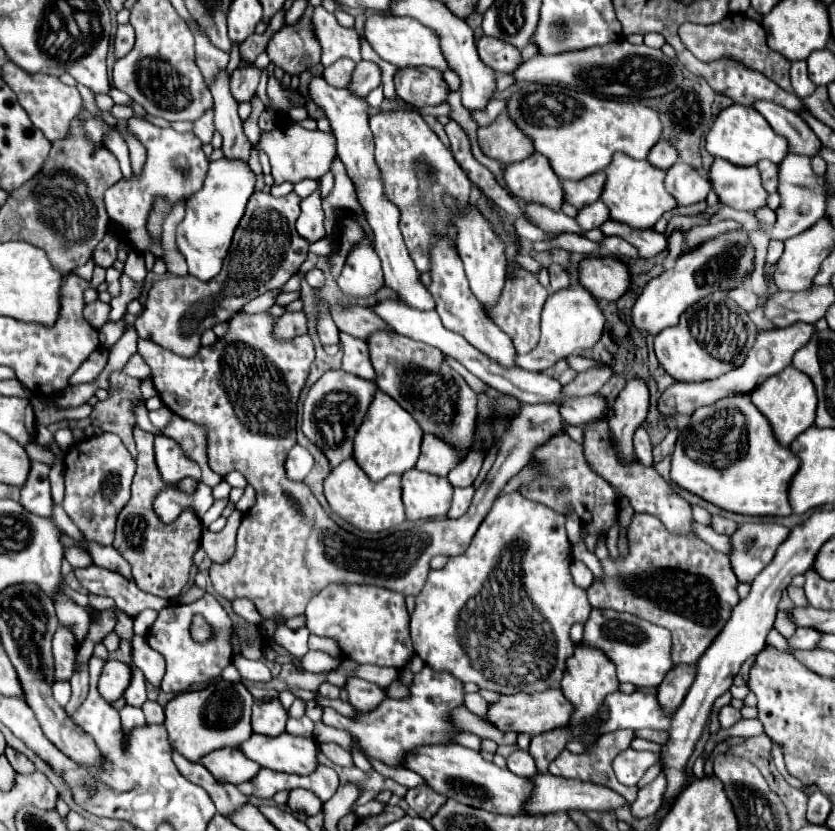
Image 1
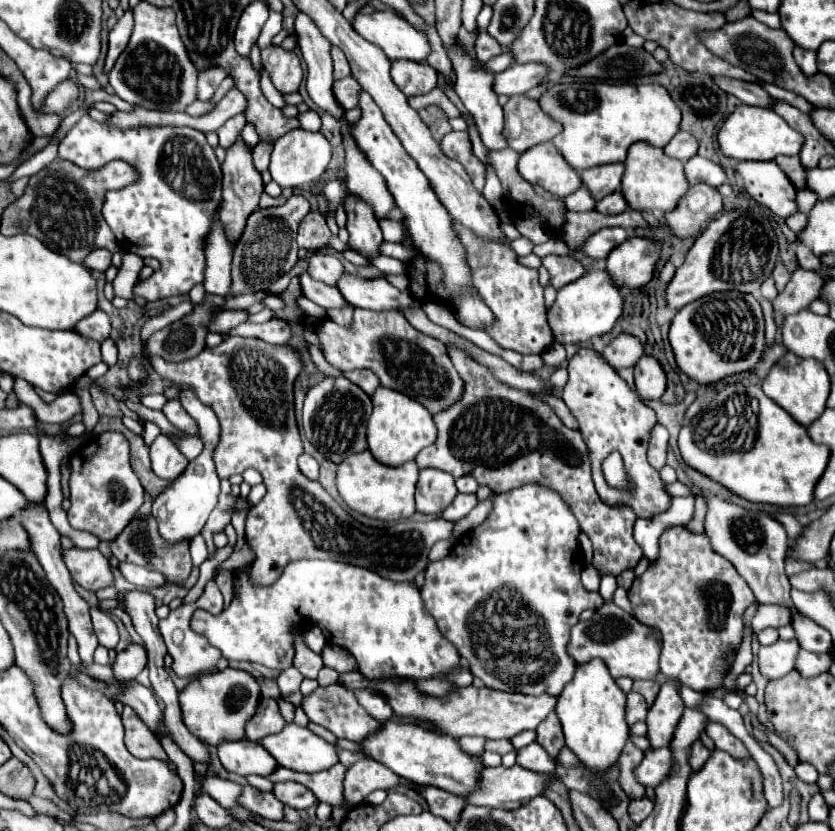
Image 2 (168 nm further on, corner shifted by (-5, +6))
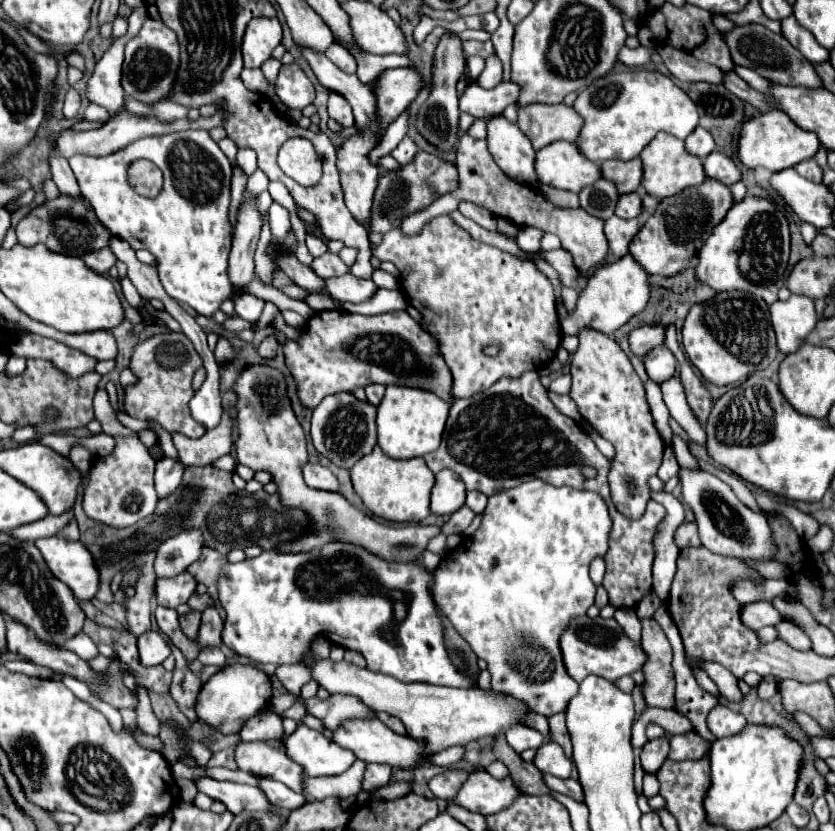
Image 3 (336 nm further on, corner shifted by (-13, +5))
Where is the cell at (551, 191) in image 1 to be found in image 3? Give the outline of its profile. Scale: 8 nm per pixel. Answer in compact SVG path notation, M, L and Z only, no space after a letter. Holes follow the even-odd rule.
M552 142L536 152L538 178L554 188L580 192L602 178L600 166L584 158L574 142Z

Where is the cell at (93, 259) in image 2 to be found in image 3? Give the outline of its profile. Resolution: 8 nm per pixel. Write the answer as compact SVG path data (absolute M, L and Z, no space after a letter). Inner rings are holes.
M102 248L102 250L96 250L96 252L88 252L88 254L82 256L82 260L84 260L84 264L88 268L92 268L98 274L106 274L116 264L116 256L112 254L110 248Z

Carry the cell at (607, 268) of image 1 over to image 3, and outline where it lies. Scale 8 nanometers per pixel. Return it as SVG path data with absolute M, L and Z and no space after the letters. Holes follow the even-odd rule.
M706 178L698 186L684 188L676 196L666 196L658 202L656 212L648 218L648 222L632 240L630 254L636 258L638 264L642 264L644 270L648 270L648 274L674 276L684 270L686 258L698 254L698 250L704 246L716 224L724 220L732 204L732 190L726 184L720 184L712 178Z

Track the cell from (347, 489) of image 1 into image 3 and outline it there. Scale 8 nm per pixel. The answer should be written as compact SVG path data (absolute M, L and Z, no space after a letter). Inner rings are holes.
M376 444L374 450L362 456L350 470L356 494L364 506L376 516L390 522L420 522L430 514L430 490L434 486L434 474L422 458L394 460L382 452Z

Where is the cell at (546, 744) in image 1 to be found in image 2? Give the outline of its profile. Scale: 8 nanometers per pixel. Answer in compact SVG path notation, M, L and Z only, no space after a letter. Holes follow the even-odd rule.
M550 713L544 719L544 723L540 723L536 733L538 733L536 741L548 751L550 757L556 757L558 751L564 747L564 733L562 733L560 719L556 717L556 713Z

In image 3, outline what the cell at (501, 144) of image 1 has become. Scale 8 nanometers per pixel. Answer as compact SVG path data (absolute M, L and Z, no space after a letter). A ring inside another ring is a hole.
M530 104L518 110L518 128L528 136L534 150L556 140L576 142L582 124L582 116L566 104Z

